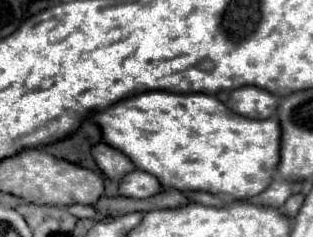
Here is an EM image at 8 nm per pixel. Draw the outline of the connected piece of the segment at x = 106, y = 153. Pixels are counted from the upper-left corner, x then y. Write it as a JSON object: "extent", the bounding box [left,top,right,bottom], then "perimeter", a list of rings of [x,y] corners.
{"extent":[91,142,135,180],"perimeter":[[[99,142],[91,148],[91,156],[93,156],[95,164],[101,168],[101,172],[111,180],[119,180],[119,176],[123,176],[123,172],[135,170],[131,160],[127,156],[123,156],[123,152],[115,150],[103,142]]]}

